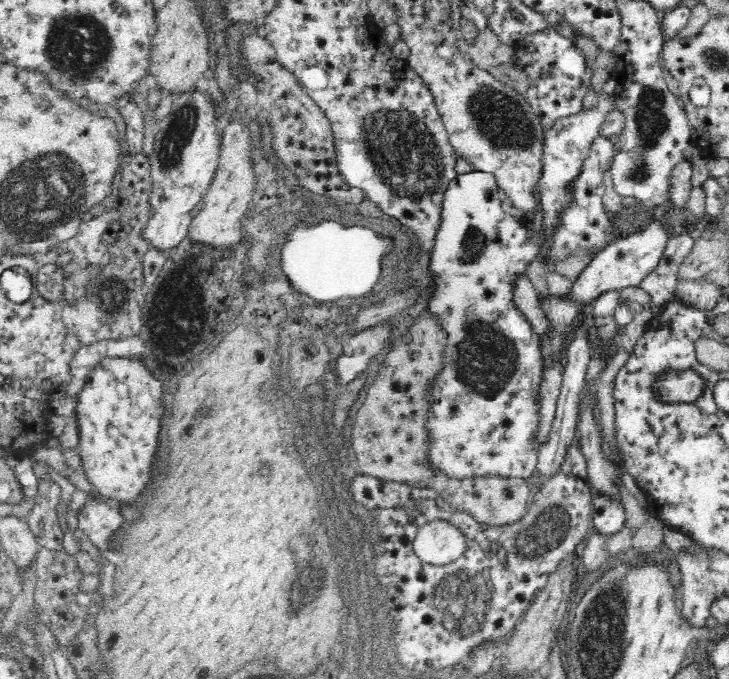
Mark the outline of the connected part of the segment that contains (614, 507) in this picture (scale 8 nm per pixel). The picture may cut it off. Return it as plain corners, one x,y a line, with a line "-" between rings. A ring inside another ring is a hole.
597,492
593,495
592,524
595,530
610,535
618,532
626,518
626,508
616,494

